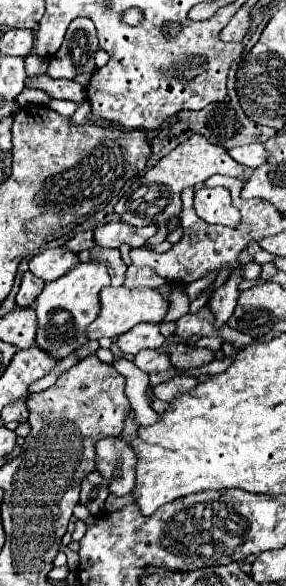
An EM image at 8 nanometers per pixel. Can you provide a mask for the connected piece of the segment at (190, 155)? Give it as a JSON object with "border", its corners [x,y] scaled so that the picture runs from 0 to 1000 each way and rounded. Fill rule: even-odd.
{"border":[[[671,230],[657,241],[622,247],[608,258],[594,258],[580,268],[566,268],[545,285],[531,285],[517,295],[490,299],[455,319],[455,326],[427,326],[399,360],[420,370],[420,377],[469,384],[469,387],[503,387],[503,384],[552,384],[552,394],[538,404],[524,404],[517,418],[552,418],[580,411],[580,401],[594,398],[587,381],[594,374],[629,367],[629,326],[643,319],[678,319],[699,309],[720,309],[741,299],[797,299],[797,302],[839,302],[853,295],[853,285],[832,285],[818,271],[790,261],[783,251],[727,244],[706,230]]]}

